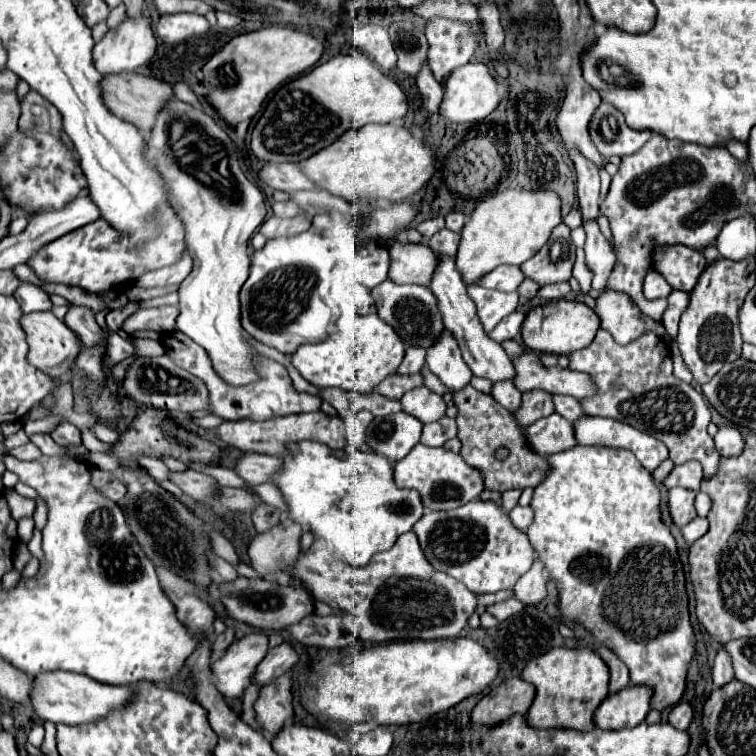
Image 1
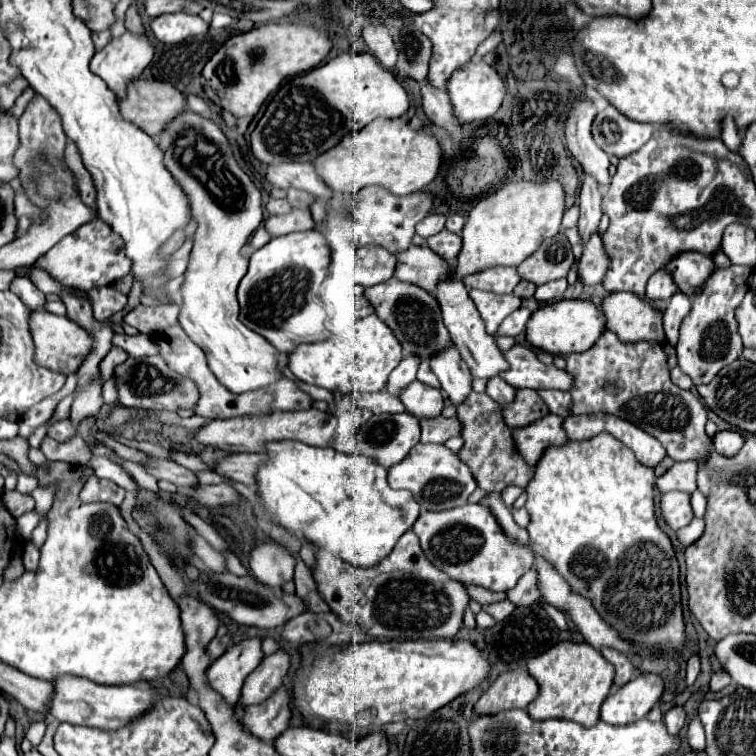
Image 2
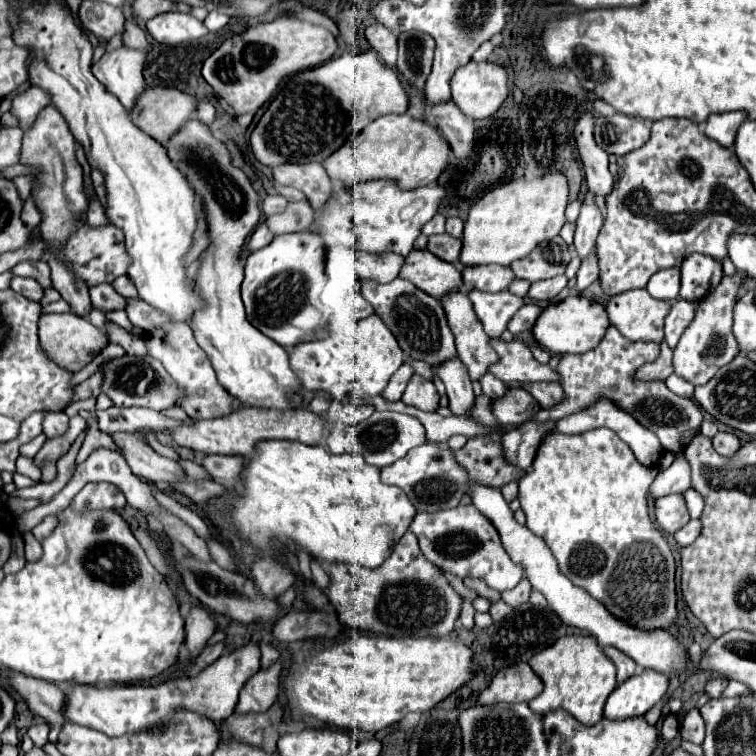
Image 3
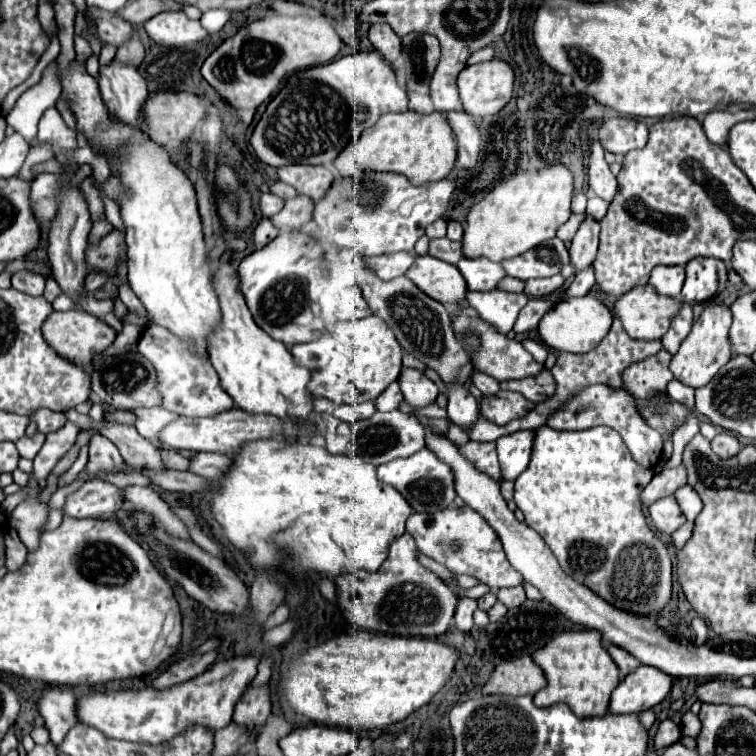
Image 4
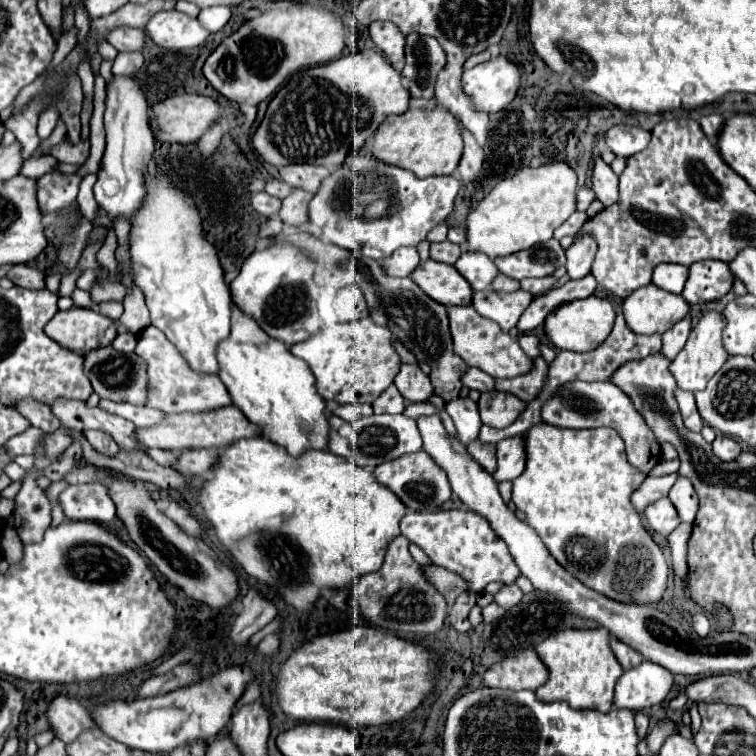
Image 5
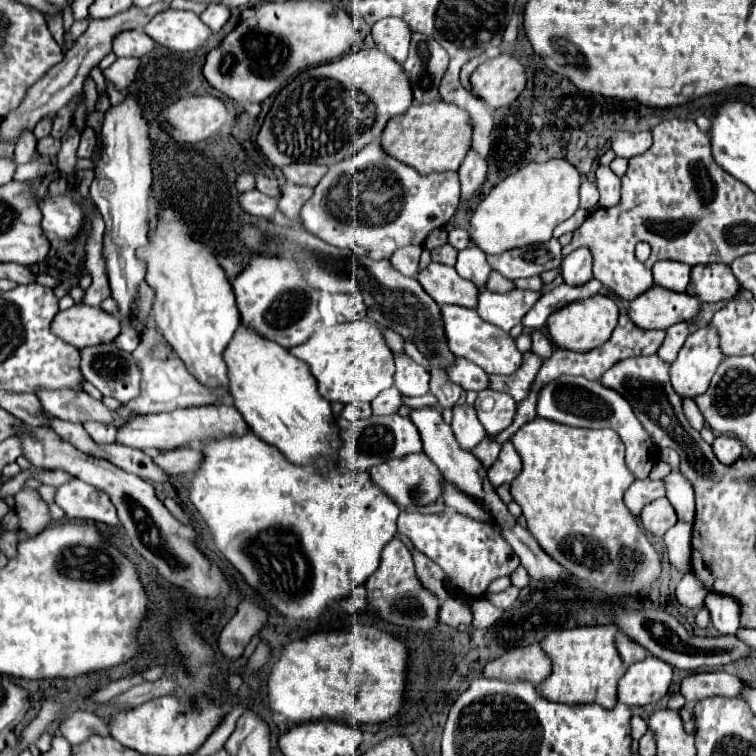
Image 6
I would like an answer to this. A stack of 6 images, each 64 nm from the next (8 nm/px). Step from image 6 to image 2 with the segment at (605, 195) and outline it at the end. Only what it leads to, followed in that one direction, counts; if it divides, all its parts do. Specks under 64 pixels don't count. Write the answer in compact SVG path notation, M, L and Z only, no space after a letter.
M578 96L574 102L574 108L570 110L566 118L566 140L568 140L568 150L570 154L582 164L584 172L592 176L602 188L610 184L610 174L608 174L608 154L596 146L592 140L592 122L596 118L596 106L592 100Z

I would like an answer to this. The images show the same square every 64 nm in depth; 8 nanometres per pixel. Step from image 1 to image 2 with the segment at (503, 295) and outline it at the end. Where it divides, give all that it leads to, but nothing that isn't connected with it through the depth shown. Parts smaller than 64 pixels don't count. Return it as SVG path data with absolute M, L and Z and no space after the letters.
M470 290L470 298L474 300L482 320L486 322L486 332L490 336L496 336L502 320L522 304L522 300L514 294L494 294L484 290Z

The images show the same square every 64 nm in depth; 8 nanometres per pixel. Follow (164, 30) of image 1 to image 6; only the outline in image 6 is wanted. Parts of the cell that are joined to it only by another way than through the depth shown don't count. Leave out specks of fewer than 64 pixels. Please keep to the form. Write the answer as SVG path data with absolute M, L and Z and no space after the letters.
M172 8L156 14L144 26L144 32L160 46L174 52L192 52L212 34L212 30L194 12Z

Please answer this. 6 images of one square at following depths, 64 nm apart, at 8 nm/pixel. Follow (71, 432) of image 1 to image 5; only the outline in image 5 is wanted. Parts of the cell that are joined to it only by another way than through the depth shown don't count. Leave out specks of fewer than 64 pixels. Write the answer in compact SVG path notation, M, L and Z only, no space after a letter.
M24 398L18 404L12 406L18 414L22 414L34 428L40 428L42 432L50 434L60 428L60 422L56 422L56 416L50 412L50 408L38 400Z

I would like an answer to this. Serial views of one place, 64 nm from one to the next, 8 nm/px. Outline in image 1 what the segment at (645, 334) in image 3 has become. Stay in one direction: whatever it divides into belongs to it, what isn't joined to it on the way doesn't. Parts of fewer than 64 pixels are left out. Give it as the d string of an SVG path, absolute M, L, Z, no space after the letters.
M604 290L596 300L596 314L602 320L602 328L608 330L618 344L628 344L648 332L654 332L658 338L666 338L664 326L642 314L636 302L624 294L614 290Z

